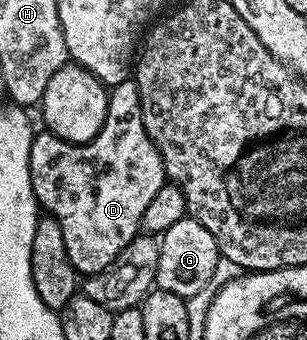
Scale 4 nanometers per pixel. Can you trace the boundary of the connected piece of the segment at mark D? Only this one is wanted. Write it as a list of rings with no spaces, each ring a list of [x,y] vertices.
[[[129,80],[111,87],[106,108],[106,120],[100,131],[89,142],[67,142],[57,134],[37,133],[30,144],[30,184],[41,207],[58,224],[62,224],[62,236],[66,239],[66,256],[74,264],[77,275],[103,274],[116,258],[141,233],[142,212],[150,200],[166,184],[166,175],[160,149],[150,140],[146,124],[142,124],[140,93],[135,81]]]

